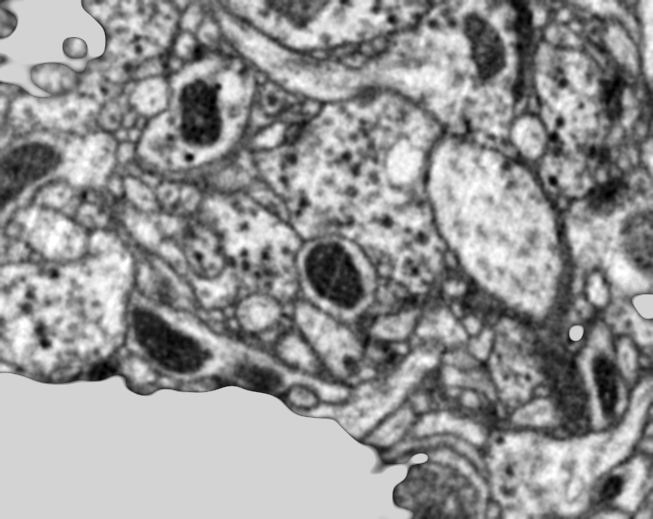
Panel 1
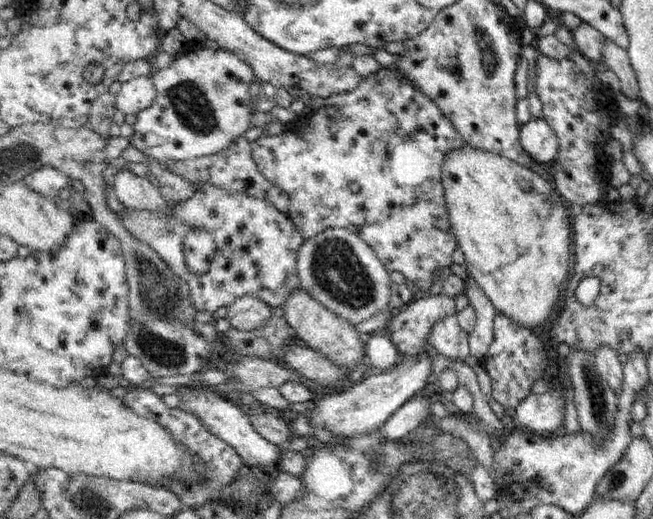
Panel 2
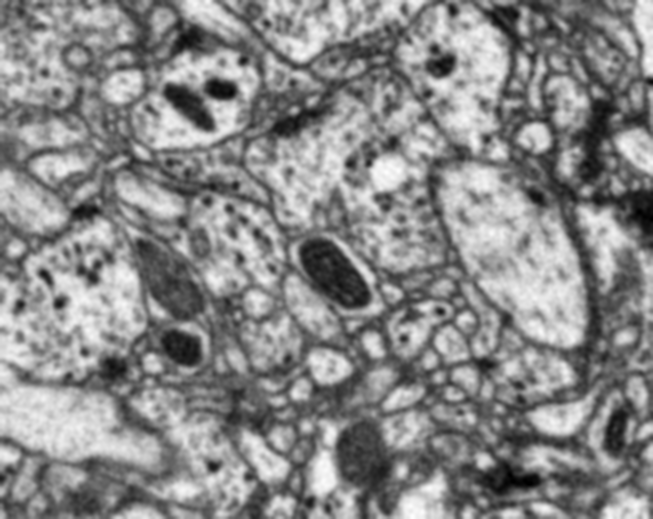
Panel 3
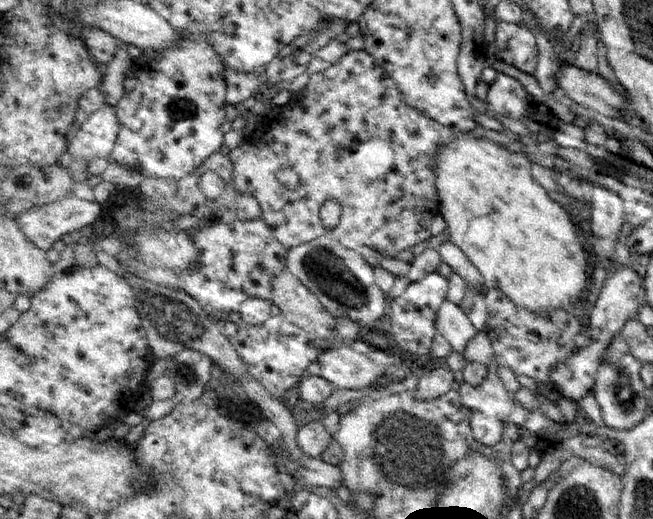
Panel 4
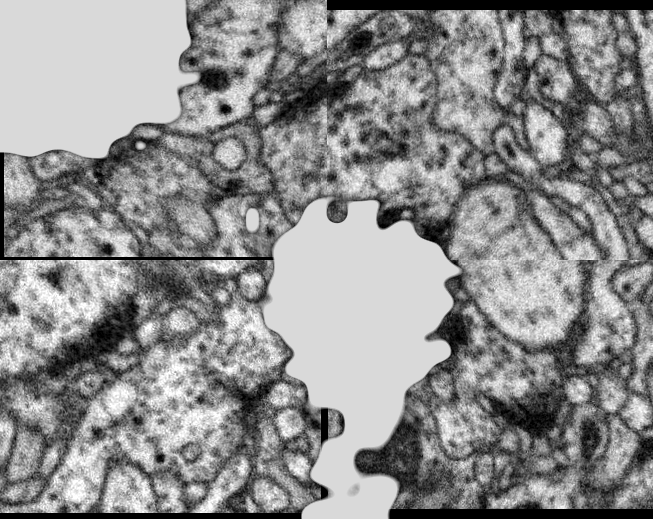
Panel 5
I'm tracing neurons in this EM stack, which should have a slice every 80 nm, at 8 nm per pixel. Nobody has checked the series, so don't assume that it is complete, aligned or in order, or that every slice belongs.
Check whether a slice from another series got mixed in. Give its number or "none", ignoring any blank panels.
none

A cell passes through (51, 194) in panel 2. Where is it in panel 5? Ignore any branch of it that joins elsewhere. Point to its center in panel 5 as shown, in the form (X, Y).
(51, 157)

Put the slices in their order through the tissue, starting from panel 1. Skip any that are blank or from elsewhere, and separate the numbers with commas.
1, 2, 3, 4, 5

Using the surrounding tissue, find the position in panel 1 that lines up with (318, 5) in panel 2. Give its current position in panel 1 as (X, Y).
(316, 4)

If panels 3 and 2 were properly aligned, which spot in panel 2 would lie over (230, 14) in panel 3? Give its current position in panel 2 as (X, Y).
(217, 7)

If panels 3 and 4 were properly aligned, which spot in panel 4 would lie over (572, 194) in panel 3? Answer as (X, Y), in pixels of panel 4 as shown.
(545, 154)

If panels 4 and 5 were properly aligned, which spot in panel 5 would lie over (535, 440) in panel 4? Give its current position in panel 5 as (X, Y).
(501, 458)

